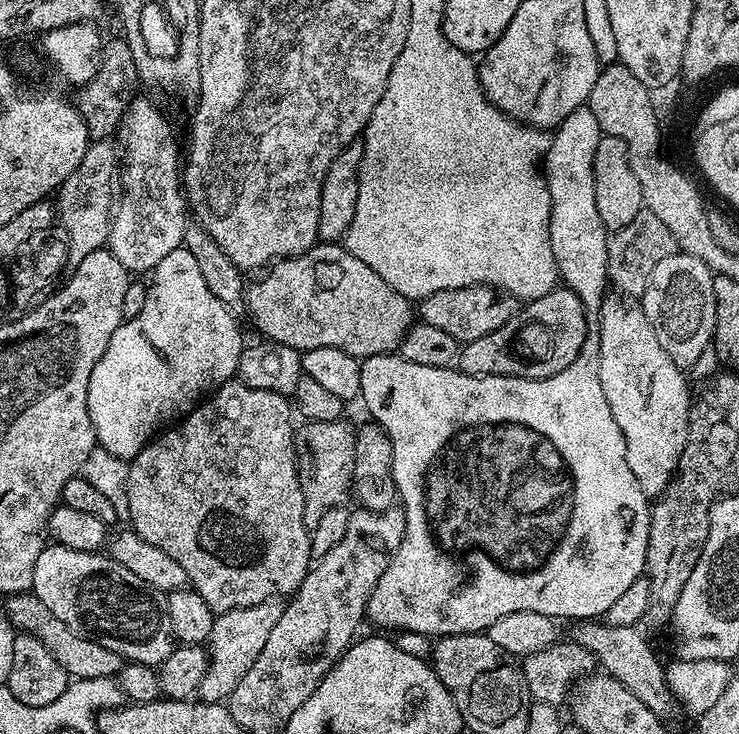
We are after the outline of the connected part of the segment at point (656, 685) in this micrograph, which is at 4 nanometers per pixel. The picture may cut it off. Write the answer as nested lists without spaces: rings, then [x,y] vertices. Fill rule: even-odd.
[[[599,619],[581,620],[575,625],[571,639],[578,646],[590,650],[595,656],[599,667],[607,675],[614,677],[642,706],[646,706],[654,715],[667,718],[672,711],[677,711],[678,705],[672,692],[668,689],[668,673],[665,665],[660,665],[654,649],[648,645],[648,640],[636,626],[614,626]],[[601,623],[601,624],[600,624]]]

